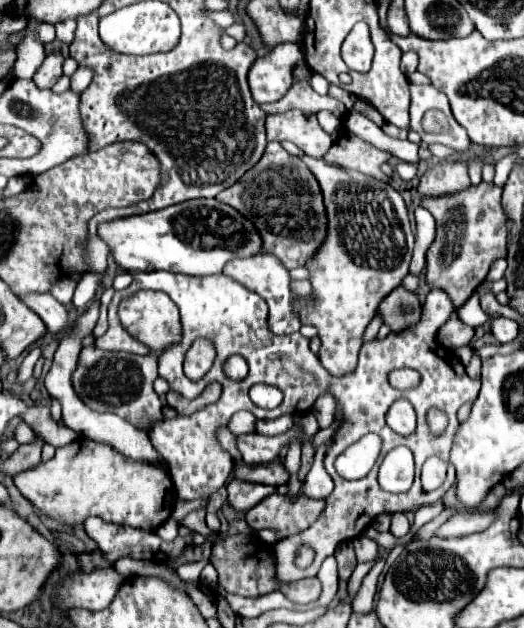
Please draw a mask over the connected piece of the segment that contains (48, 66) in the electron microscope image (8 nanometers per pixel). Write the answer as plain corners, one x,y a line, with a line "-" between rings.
51,50
51,52
45,56
43,64
39,66
37,74
33,76
35,84
37,84
39,88
51,88
51,86
63,76
63,62
65,62
63,52
61,52
61,50

